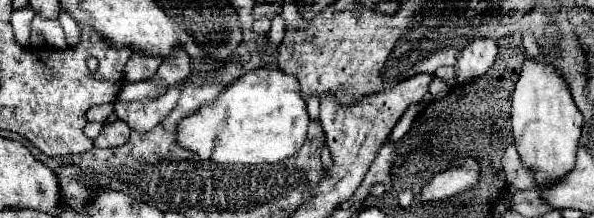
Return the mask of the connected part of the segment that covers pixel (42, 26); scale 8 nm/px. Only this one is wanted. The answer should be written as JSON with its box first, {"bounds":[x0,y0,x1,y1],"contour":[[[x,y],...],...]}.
{"bounds":[33,16,67,50],"contour":[[[39,16],[33,18],[33,30],[37,30],[46,37],[47,44],[59,50],[65,50],[67,44],[65,44],[65,34],[63,34],[63,28],[57,20],[43,20]]]}

